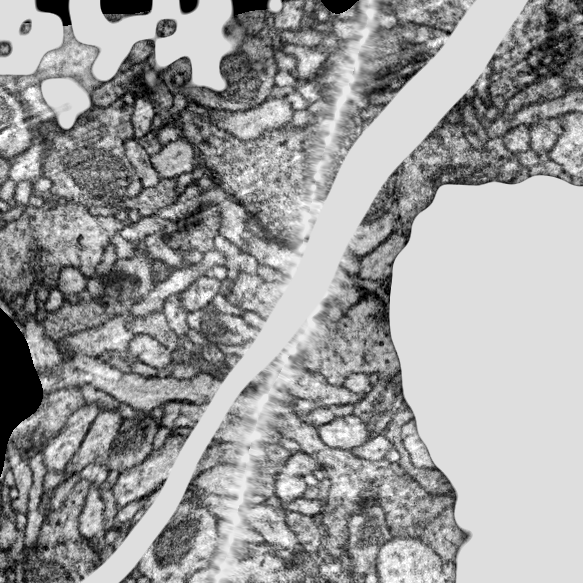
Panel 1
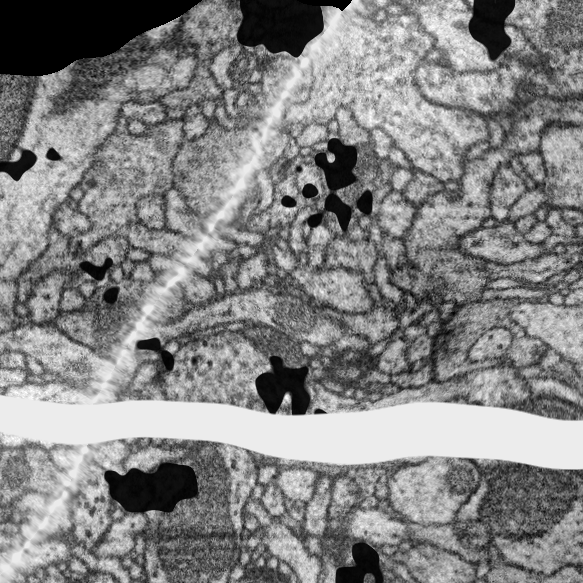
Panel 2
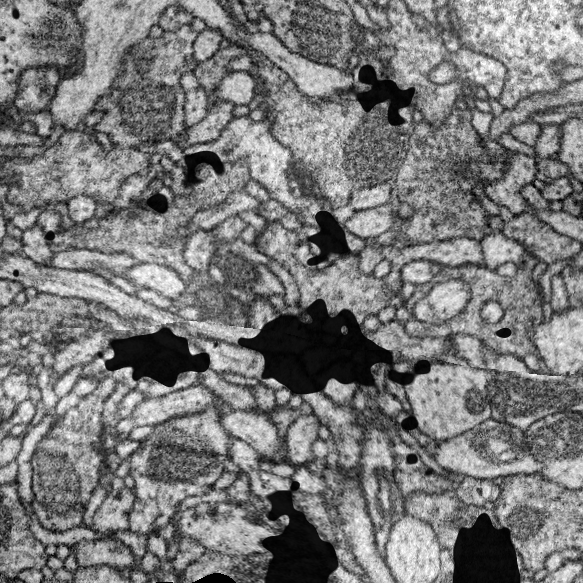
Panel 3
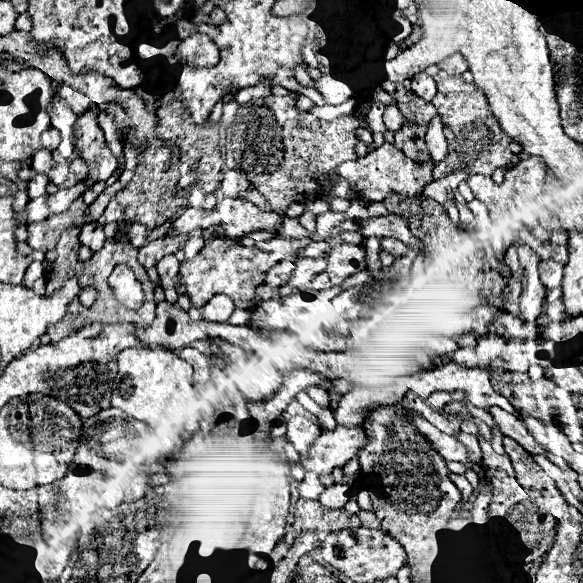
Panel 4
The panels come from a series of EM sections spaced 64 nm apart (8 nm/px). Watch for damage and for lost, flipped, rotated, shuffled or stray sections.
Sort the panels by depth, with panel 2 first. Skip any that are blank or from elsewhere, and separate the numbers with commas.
2, 4, 3, 1

